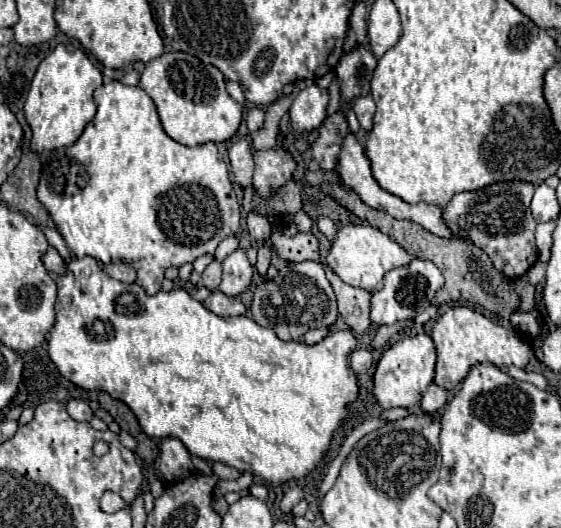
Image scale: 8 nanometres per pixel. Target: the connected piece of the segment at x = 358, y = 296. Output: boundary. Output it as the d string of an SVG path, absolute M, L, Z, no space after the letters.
M335 274L329 276L329 282L337 294L339 314L343 316L347 326L353 332L367 332L371 326L371 320L369 320L371 294L363 288L343 284L343 280L339 280L339 276L335 276Z

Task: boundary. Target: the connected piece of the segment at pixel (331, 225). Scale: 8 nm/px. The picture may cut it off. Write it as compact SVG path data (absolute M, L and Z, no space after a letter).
M323 215L319 216L319 218L317 219L317 227L329 242L333 242L335 240L338 229L334 221L329 217Z

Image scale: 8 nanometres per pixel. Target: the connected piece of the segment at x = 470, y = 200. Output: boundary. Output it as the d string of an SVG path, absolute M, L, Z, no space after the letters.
M501 182L471 192L459 192L443 208L443 218L455 234L471 238L475 246L487 252L487 256L491 258L493 266L499 272L515 280L523 276L537 262L537 246L535 246L537 222L529 210L533 192L535 186L529 182Z

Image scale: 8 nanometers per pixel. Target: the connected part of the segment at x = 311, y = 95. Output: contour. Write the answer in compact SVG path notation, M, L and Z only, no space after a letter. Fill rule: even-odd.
M311 84L307 88L303 88L291 108L289 108L289 116L291 116L291 124L297 132L311 132L315 130L327 114L327 102L329 102L329 94L325 88Z

